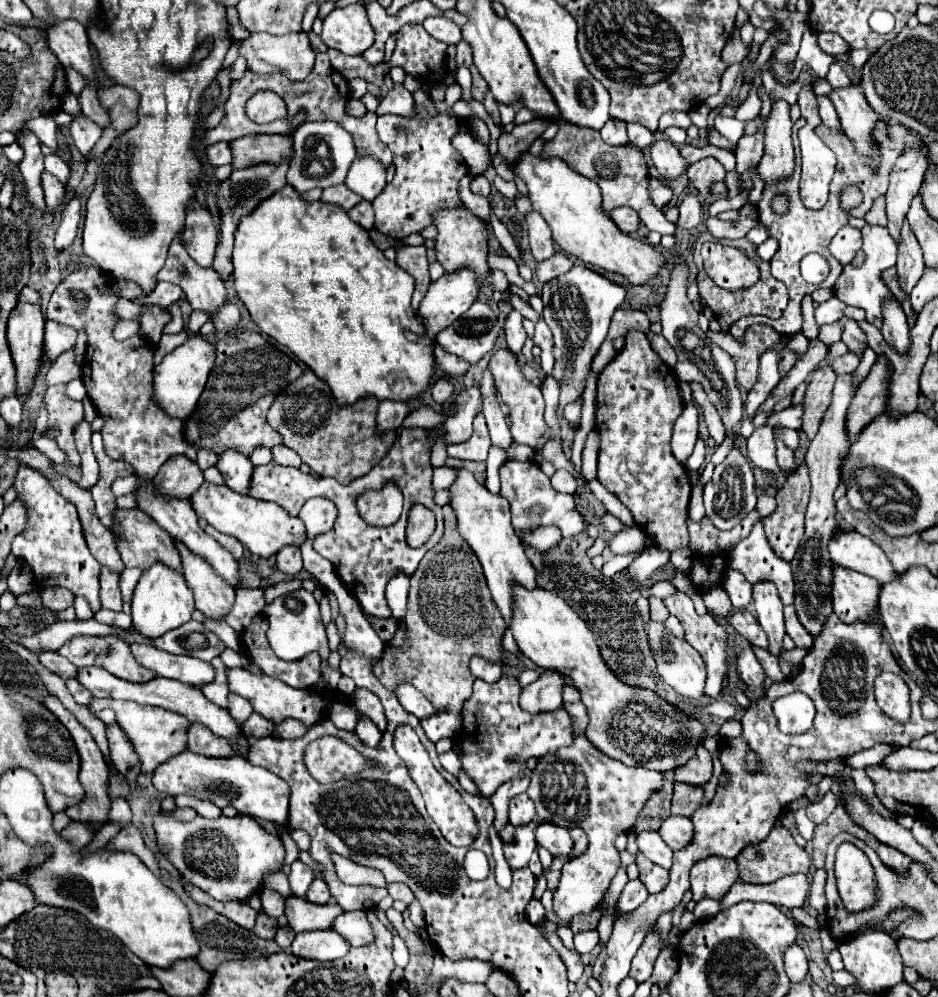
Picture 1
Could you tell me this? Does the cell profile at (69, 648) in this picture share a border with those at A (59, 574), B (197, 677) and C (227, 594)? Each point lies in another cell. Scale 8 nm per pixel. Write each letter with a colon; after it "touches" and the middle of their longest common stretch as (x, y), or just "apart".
A: apart
B: touches (138, 662)
C: apart

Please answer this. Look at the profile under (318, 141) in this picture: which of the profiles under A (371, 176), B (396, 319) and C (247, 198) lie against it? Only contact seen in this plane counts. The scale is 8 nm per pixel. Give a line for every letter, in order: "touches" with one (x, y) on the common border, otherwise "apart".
A: touches (349, 167)
B: touches (294, 187)
C: touches (287, 173)

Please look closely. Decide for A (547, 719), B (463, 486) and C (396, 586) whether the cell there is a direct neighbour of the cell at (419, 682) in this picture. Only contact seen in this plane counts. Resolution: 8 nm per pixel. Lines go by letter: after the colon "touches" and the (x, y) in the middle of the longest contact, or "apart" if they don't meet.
A: touches (469, 697)
B: touches (480, 565)
C: touches (406, 600)

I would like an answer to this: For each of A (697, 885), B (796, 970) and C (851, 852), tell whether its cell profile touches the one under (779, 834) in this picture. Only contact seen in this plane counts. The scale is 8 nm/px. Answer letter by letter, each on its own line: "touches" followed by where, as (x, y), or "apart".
A: touches (737, 868)
B: apart
C: apart

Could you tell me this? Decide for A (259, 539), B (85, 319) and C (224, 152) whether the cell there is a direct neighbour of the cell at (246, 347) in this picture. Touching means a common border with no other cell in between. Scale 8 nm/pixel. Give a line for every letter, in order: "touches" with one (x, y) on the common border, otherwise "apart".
A: apart
B: touches (187, 439)
C: apart

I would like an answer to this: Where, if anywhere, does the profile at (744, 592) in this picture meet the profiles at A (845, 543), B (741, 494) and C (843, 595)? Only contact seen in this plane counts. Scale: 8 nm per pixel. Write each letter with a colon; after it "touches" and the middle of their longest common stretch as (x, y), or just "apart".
A: apart
B: apart
C: apart

